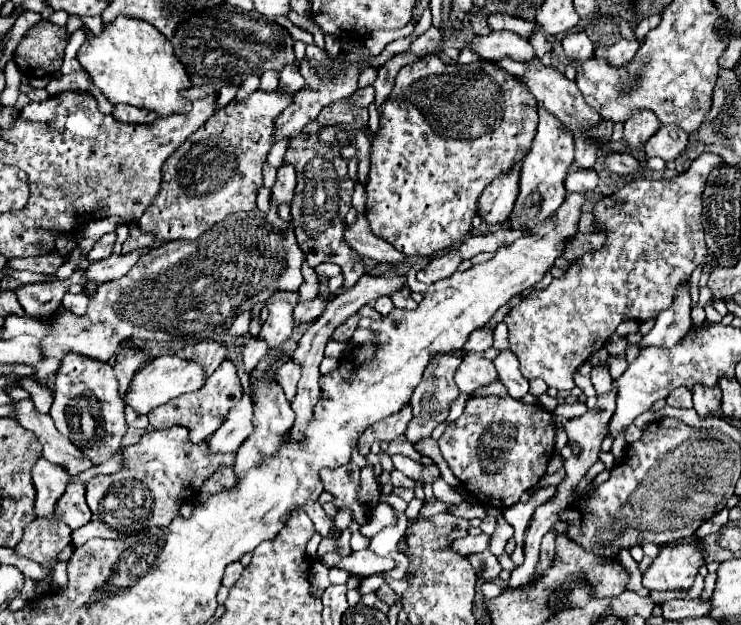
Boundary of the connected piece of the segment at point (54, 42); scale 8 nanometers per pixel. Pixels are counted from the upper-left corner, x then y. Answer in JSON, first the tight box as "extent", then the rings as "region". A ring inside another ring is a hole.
{"extent":[14,22,68,78],"region":[[[50,22],[34,24],[20,40],[14,62],[28,78],[52,76],[62,68],[68,34]]]}

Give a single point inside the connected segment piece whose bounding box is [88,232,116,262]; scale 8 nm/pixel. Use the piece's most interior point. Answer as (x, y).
(103, 248)

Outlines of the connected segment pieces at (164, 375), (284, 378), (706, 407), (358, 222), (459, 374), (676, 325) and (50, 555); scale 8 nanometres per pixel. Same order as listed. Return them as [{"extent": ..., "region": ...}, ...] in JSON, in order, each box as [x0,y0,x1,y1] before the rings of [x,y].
[{"extent":[124,356,206,414],"region":[[[160,356],[156,358],[152,364],[148,364],[146,368],[142,368],[132,384],[130,384],[130,390],[126,392],[124,400],[126,404],[130,404],[138,414],[148,414],[152,408],[160,406],[160,404],[166,404],[170,398],[176,398],[176,396],[182,396],[186,392],[196,392],[204,386],[206,382],[206,376],[204,376],[204,370],[198,362],[194,360],[182,360],[178,356]]]},{"extent":[276,360,300,402],"region":[[[286,360],[286,362],[278,368],[276,378],[278,378],[280,386],[284,388],[288,402],[292,402],[294,396],[296,396],[296,382],[300,380],[300,368],[298,368],[292,360]]]},{"extent":[692,386,720,416],"region":[[[694,386],[692,390],[694,410],[700,416],[712,416],[716,410],[720,410],[720,398],[718,386]]]},{"extent":[344,214,406,262],"region":[[[364,214],[356,216],[356,220],[346,228],[344,238],[346,238],[346,244],[362,258],[372,258],[378,262],[402,262],[406,258],[394,246],[390,246],[388,242],[372,234]]]},{"extent":[454,352,498,396],"region":[[[462,352],[462,364],[458,366],[454,380],[462,394],[472,396],[474,390],[480,386],[498,380],[498,374],[494,370],[494,364],[484,358],[482,352]]]},{"extent":[640,286,692,348],"region":[[[682,286],[678,294],[674,294],[674,302],[668,310],[658,314],[654,328],[642,338],[640,348],[644,346],[674,346],[688,326],[692,324],[690,318],[690,292],[688,286]]]},{"extent":[16,514,72,562],"region":[[[50,514],[50,518],[36,518],[26,526],[16,552],[34,562],[50,562],[70,544],[70,534],[72,530],[68,526],[54,522],[54,514]]]}]

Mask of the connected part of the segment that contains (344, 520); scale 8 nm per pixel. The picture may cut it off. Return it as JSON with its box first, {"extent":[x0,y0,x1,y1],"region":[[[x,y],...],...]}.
{"extent":[334,508,352,532],"region":[[[340,508],[338,514],[334,516],[334,524],[338,528],[338,532],[342,532],[344,528],[348,528],[352,522],[352,510],[350,508]]]}

